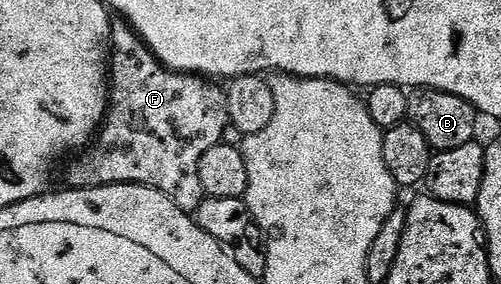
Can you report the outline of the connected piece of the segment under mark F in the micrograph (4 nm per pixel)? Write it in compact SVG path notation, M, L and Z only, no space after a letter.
M122 20L112 21L107 116L97 137L68 168L66 185L86 188L132 182L138 186L152 186L154 190L160 190L173 199L182 210L193 212L204 199L199 161L205 152L209 152L209 148L220 145L222 132L228 122L227 91L218 81L170 70L159 63L155 53L139 39L139 34L132 26Z

